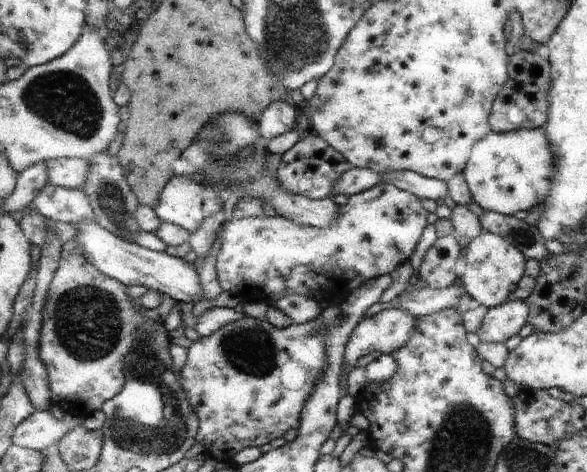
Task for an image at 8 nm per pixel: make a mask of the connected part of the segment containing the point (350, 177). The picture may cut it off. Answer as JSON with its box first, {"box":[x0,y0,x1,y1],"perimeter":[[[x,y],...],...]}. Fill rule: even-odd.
{"box":[330,167,383,198],"perimeter":[[[353,167],[338,178],[338,181],[333,185],[330,198],[335,198],[337,194],[345,194],[350,197],[371,190],[383,182],[382,174],[377,171]]]}

